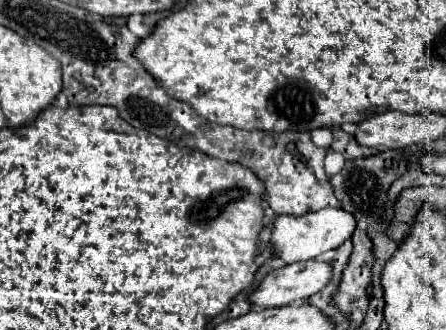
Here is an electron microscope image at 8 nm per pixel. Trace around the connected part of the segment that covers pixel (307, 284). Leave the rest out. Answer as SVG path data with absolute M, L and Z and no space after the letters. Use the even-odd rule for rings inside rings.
M319 260L293 262L269 272L249 296L255 306L289 306L317 294L333 278L333 264Z

